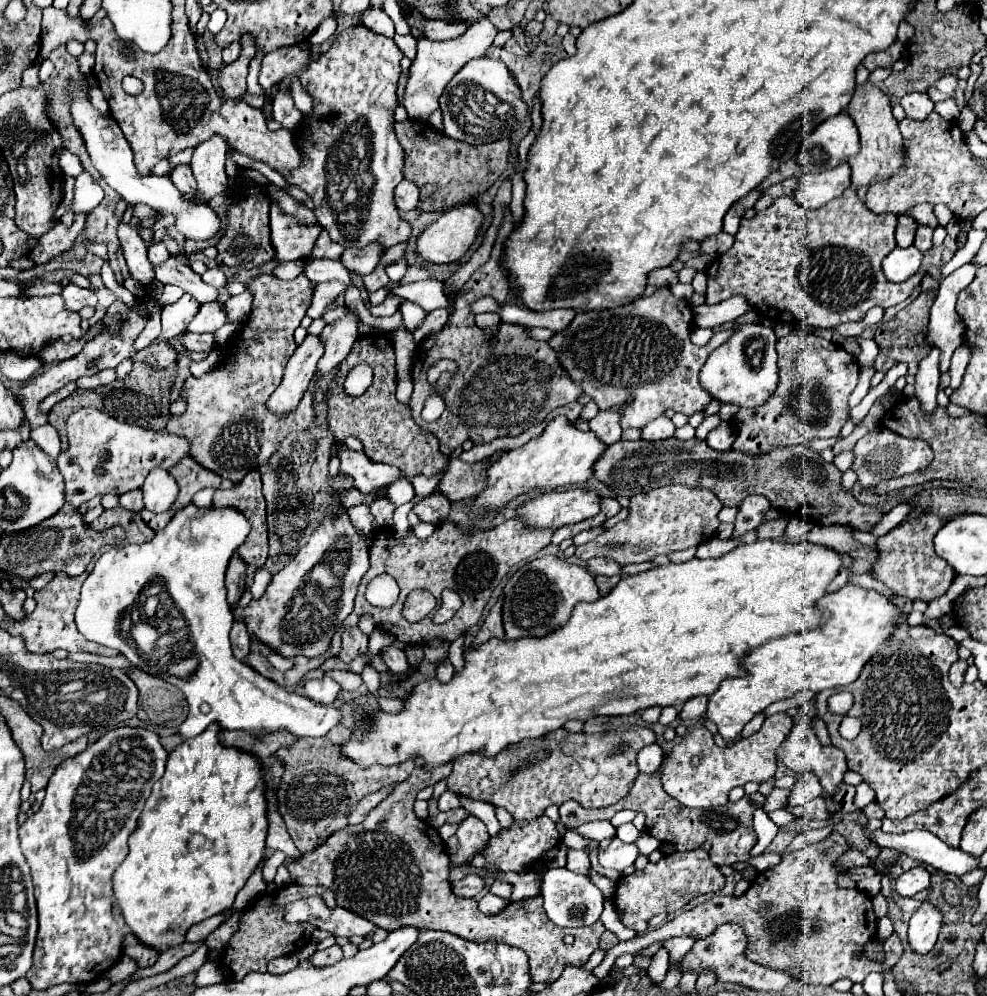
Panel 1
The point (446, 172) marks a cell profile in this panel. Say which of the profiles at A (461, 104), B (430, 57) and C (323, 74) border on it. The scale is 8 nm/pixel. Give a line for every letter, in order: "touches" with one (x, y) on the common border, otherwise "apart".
A: touches (471, 144)
B: touches (417, 119)
C: touches (401, 170)

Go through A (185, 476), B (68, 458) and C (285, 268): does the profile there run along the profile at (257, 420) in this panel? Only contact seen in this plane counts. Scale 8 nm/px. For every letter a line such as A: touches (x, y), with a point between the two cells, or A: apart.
A: touches (213, 471)
B: touches (181, 435)
C: touches (286, 278)

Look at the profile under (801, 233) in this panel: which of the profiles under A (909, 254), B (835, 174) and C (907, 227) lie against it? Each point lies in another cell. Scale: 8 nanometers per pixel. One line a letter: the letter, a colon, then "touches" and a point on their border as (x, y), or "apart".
A: touches (881, 266)
B: touches (818, 207)
C: touches (895, 230)

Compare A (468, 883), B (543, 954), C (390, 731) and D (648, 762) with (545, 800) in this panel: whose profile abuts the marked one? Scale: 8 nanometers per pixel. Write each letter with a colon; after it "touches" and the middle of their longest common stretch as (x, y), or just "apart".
A: apart
B: touches (451, 770)
C: touches (506, 745)
D: touches (637, 754)

